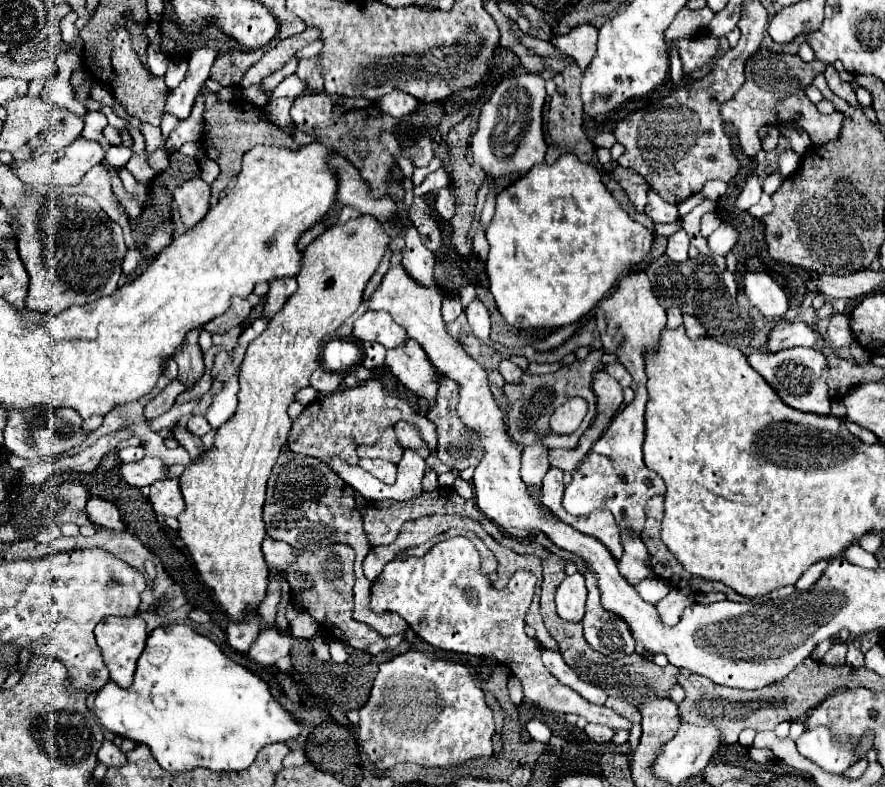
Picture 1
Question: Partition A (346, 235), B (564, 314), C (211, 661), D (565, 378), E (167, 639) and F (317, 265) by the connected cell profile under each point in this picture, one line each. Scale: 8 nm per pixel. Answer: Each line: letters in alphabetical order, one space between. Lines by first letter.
A F
B
C E
D

